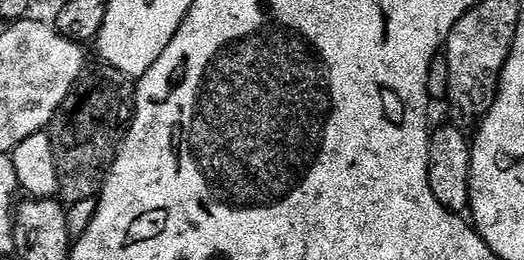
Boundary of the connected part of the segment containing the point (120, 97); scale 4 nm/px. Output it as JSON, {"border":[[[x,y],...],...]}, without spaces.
{"border":[[[89,65],[80,73],[70,97],[52,117],[52,124],[46,131],[52,138],[54,160],[58,164],[58,194],[68,204],[99,195],[132,124],[136,100],[133,79],[118,72],[118,68],[99,65]]]}

